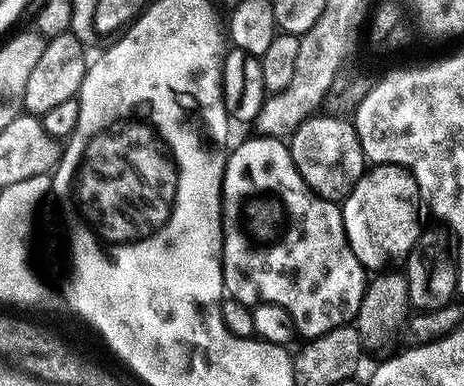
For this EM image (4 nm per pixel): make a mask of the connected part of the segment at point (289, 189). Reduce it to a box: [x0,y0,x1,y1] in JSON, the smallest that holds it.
[223,134,368,338]

